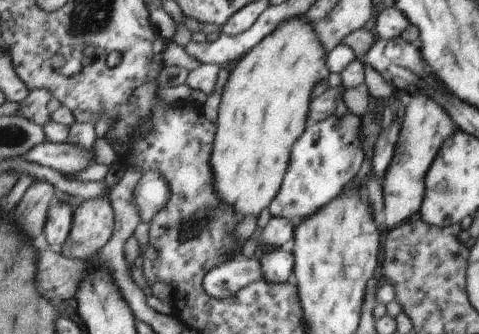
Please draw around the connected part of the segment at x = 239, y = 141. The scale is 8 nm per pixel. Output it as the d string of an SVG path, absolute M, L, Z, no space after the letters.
M303 16L285 20L269 36L265 36L259 46L251 48L237 62L223 88L216 123L217 146L213 146L213 170L217 170L217 192L229 206L233 206L233 212L237 216L257 216L279 192L289 166L291 146L305 130L311 92L319 80L329 76L327 52L319 40L320 36L313 24L307 22Z

